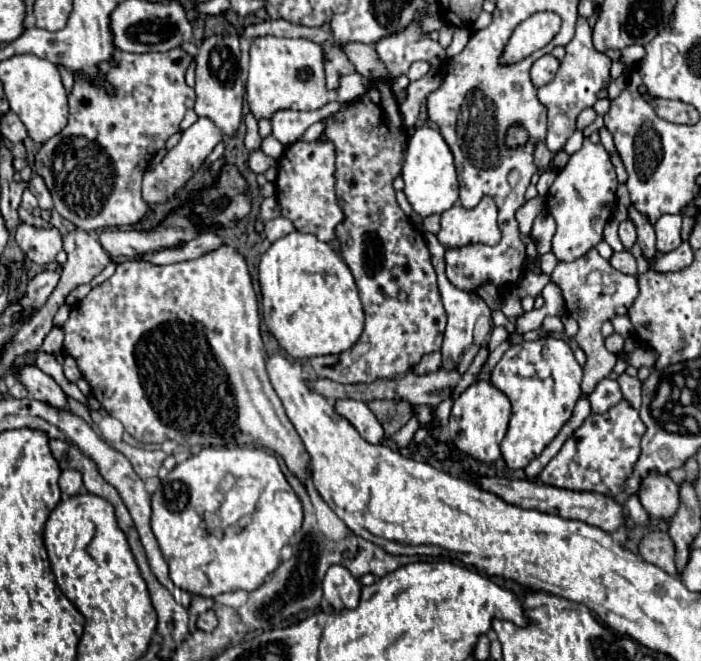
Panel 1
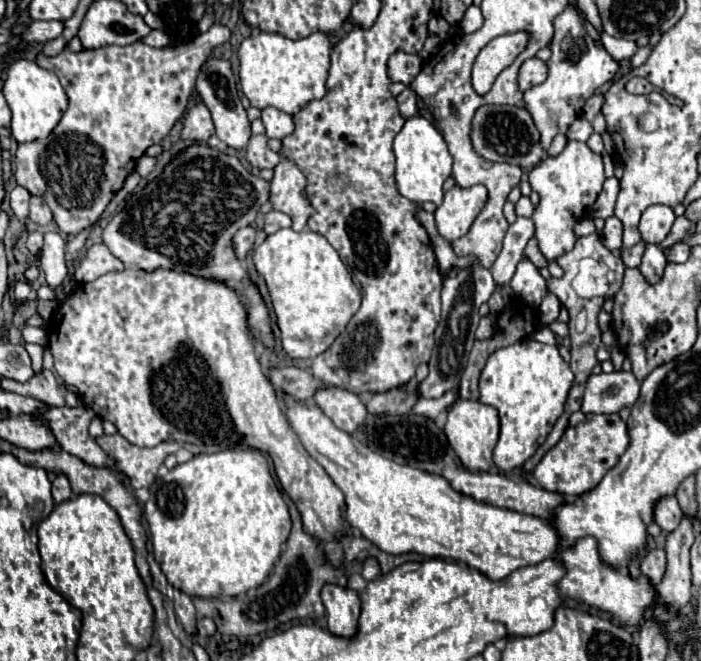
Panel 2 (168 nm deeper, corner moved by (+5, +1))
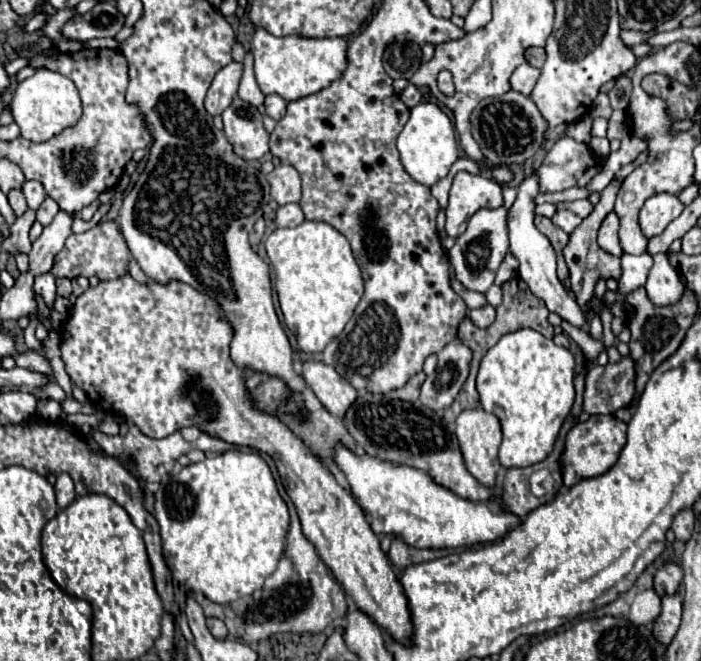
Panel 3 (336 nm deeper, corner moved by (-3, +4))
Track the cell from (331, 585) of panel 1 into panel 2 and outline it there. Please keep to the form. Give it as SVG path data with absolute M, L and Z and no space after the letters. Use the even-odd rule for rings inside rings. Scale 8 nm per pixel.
M324 584L320 594L326 606L328 630L336 636L352 636L356 632L356 622L360 616L358 592L352 588L342 588L338 584Z

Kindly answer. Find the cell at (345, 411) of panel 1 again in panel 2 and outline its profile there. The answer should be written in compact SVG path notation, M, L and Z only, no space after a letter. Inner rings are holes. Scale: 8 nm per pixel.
M344 388L318 390L314 394L314 402L340 430L348 434L354 434L366 422L368 416L368 410L358 398L358 394Z

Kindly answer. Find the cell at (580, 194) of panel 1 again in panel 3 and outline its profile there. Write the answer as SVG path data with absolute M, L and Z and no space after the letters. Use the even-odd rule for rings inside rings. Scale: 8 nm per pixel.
M560 137L538 169L540 191L554 193L568 187L584 187L600 169L600 163L588 153L586 143Z

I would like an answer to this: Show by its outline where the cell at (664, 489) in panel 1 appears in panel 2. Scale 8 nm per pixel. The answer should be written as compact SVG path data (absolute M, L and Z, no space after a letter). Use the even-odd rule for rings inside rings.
M662 496L654 506L654 522L664 530L672 532L682 518L682 510L678 506L676 496Z

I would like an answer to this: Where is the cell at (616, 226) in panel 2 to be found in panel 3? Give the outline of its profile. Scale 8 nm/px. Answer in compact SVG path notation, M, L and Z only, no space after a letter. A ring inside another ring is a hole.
M614 211L606 215L606 219L602 221L602 225L598 229L598 245L606 253L610 253L614 257L622 257L622 249L618 243L618 217Z

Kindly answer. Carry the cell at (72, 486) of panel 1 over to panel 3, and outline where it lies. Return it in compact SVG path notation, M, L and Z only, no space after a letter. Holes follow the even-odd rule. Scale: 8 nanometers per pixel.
M60 473L58 479L56 479L56 501L58 501L58 507L64 509L66 505L70 505L74 499L76 499L76 491L74 491L74 483L70 479L68 473Z

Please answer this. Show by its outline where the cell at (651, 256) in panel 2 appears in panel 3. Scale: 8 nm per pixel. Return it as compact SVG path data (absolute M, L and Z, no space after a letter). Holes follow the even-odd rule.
M666 253L654 255L654 265L646 281L646 293L648 293L648 299L660 307L674 305L680 301L684 293L684 285L678 271L668 263Z

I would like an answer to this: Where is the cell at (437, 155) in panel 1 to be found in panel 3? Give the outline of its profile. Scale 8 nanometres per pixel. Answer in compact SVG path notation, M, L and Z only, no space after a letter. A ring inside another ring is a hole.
M418 103L410 109L410 119L398 135L398 153L406 173L422 183L432 187L442 177L448 175L452 163L458 159L458 145L454 135L454 125L448 115L436 103Z

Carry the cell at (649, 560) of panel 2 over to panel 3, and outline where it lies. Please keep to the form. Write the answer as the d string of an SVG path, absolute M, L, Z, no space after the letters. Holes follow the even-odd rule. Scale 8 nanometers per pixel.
M666 563L662 569L654 575L654 591L664 597L666 593L680 593L682 591L682 567L676 563Z

